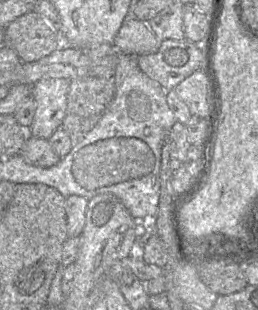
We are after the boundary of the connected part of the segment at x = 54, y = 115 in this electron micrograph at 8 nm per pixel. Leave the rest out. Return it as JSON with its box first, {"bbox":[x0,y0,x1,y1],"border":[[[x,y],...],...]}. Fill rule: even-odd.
{"bbox":[25,78,70,140],"border":[[[47,78],[32,86],[36,112],[32,125],[25,129],[28,136],[48,140],[58,128],[61,128],[67,114],[70,81],[66,78]]]}

